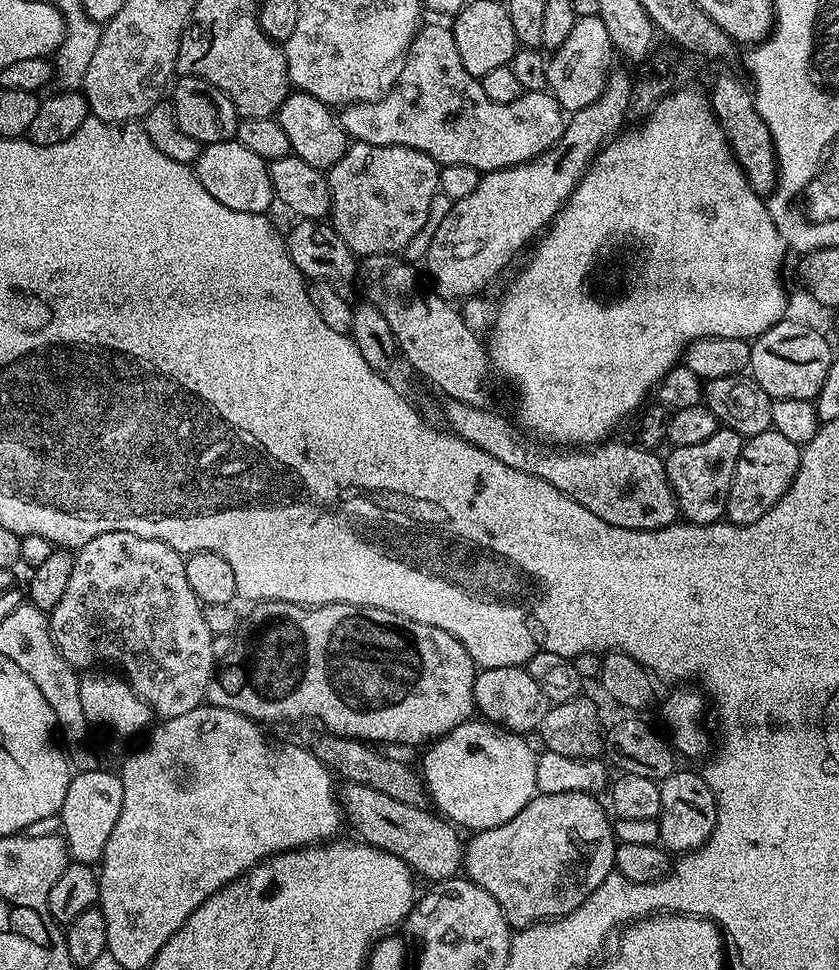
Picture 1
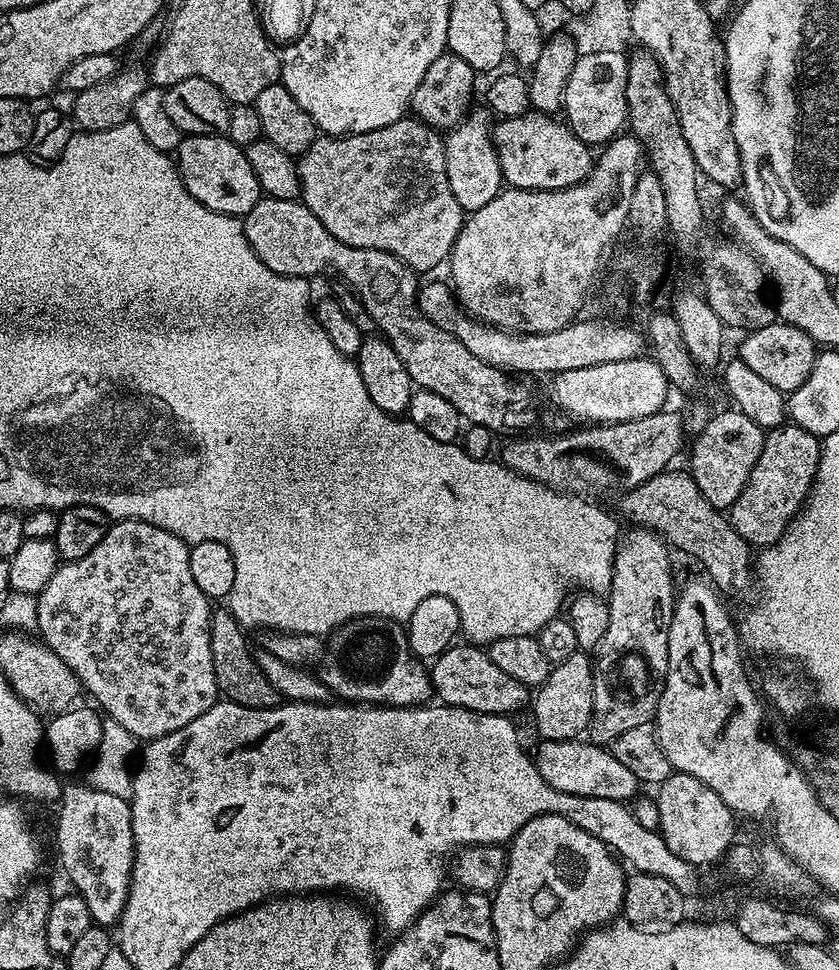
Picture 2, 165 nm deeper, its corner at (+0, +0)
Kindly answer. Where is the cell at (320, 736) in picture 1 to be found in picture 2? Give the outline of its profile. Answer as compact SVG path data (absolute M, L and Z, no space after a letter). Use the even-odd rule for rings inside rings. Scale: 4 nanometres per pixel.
M215 609L211 618L211 657L217 691L227 700L247 708L277 708L282 702L281 694L259 670L255 655L245 638L245 629L232 616L229 609Z

